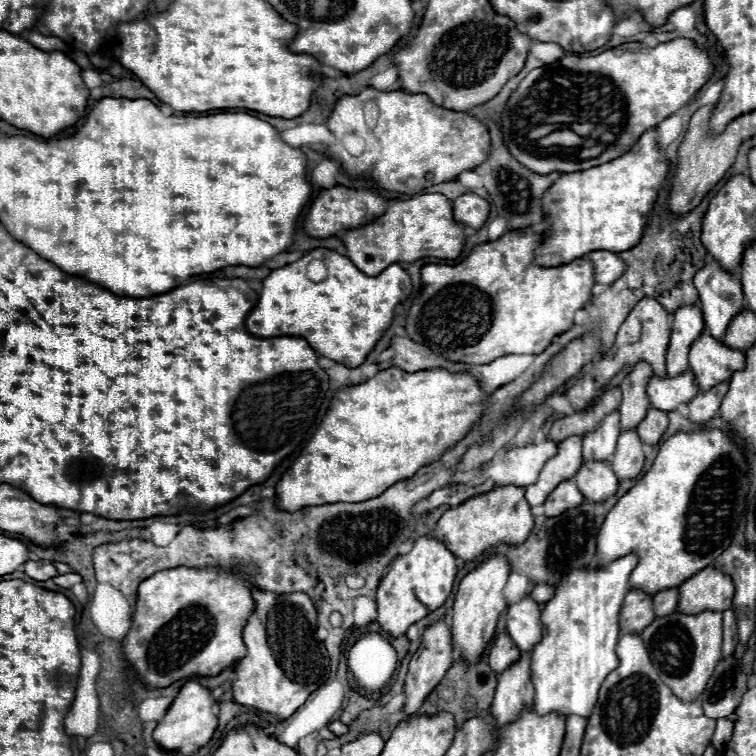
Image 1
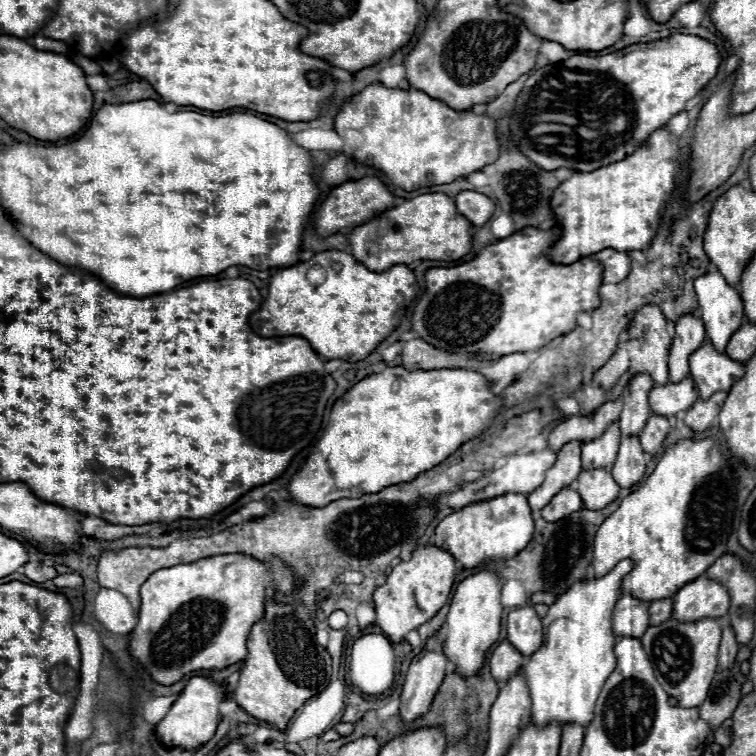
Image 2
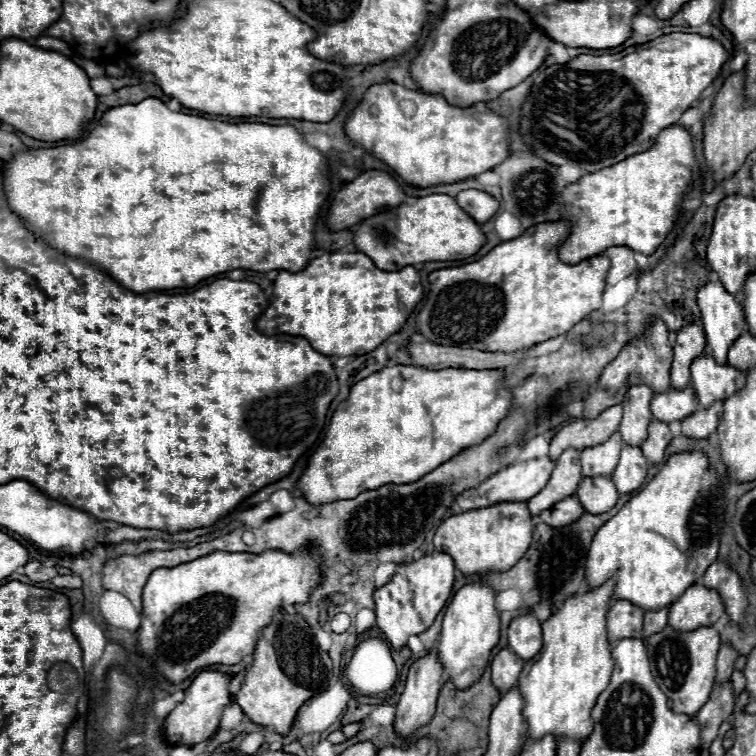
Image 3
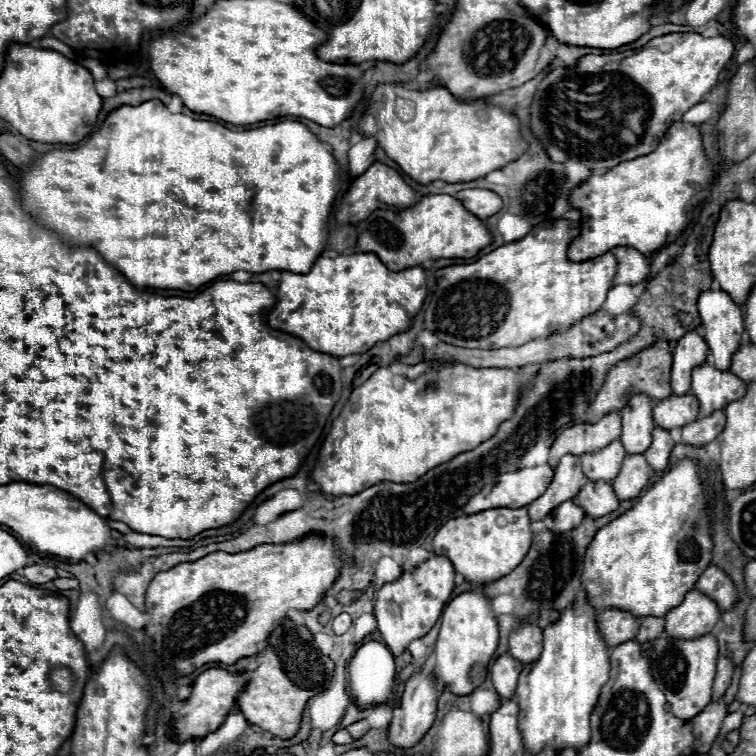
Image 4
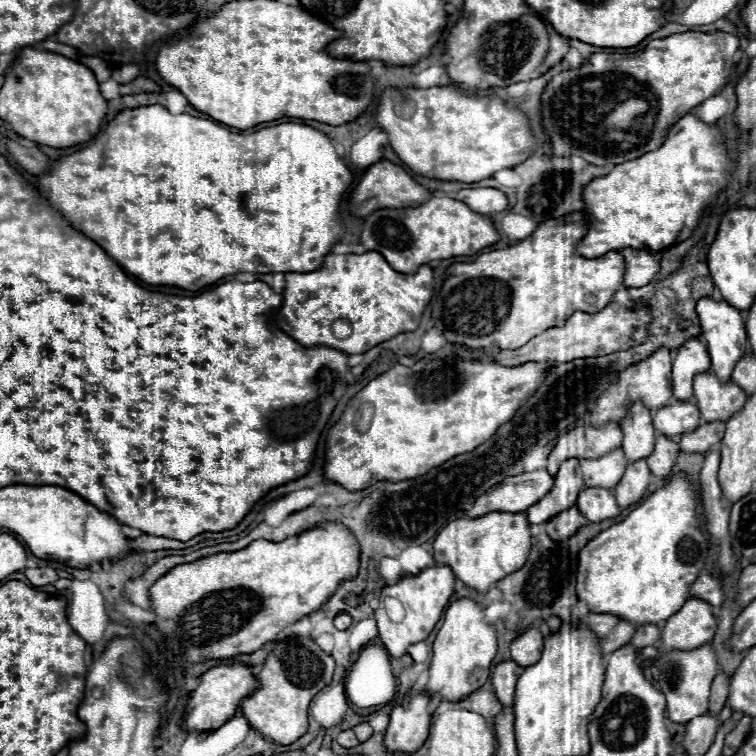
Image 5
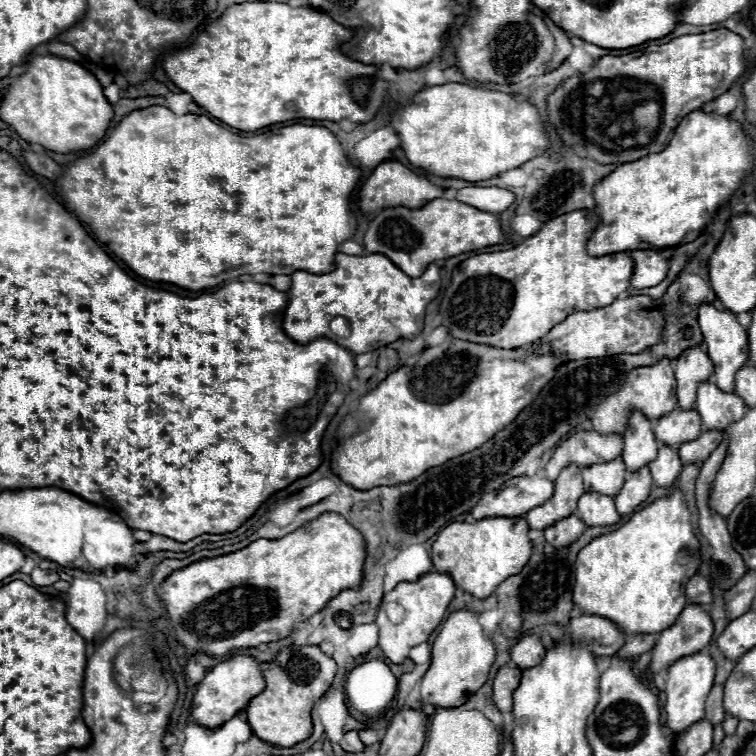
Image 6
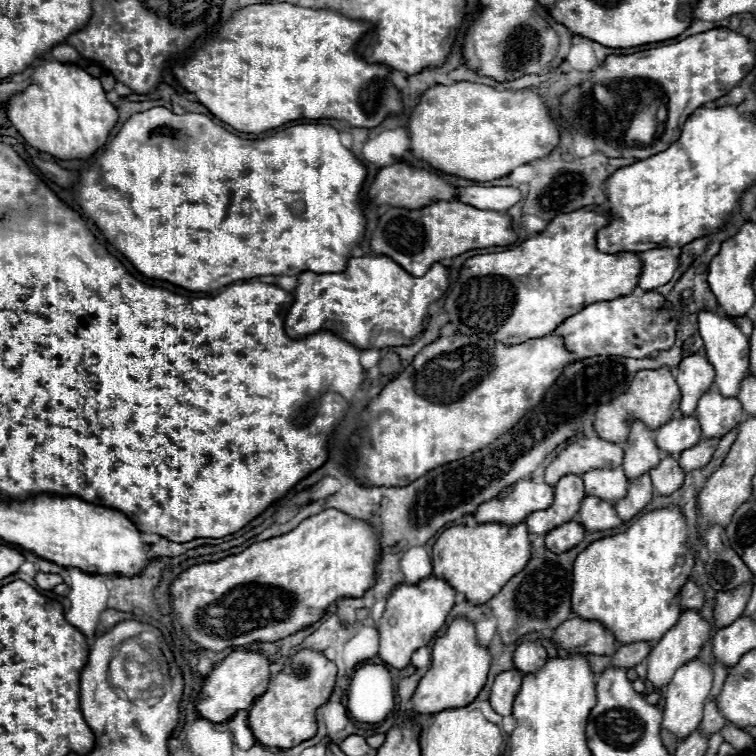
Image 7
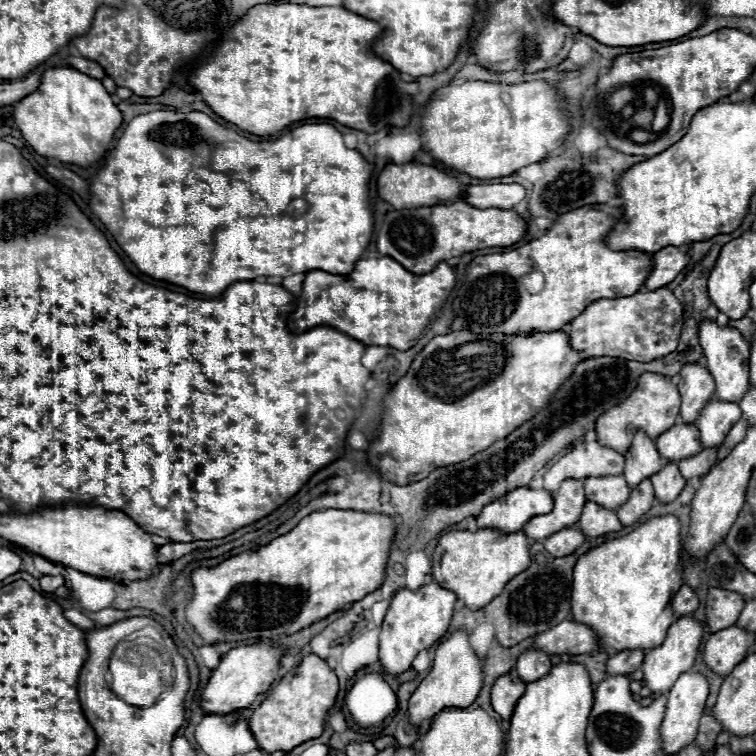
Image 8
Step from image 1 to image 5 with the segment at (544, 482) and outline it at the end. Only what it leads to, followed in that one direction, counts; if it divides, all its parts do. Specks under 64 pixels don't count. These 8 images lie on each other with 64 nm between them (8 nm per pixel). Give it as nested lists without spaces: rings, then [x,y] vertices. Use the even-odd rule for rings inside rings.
[[[570,458],[560,466],[554,478],[554,488],[548,492],[548,496],[544,496],[540,502],[536,502],[526,510],[528,522],[546,524],[552,516],[572,508],[582,490],[584,490],[584,478],[580,472],[580,464],[576,458]]]

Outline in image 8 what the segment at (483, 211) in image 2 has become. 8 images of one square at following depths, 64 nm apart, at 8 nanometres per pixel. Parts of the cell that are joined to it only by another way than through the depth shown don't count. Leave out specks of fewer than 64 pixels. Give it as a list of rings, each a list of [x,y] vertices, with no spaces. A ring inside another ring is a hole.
[[[478,184],[464,192],[464,202],[476,208],[512,208],[526,196],[520,184]]]

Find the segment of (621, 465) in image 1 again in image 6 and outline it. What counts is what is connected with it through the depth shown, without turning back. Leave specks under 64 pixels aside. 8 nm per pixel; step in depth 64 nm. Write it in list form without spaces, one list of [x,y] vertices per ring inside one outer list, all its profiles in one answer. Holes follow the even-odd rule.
[[[646,466],[640,468],[640,472],[628,472],[624,488],[614,498],[616,510],[622,516],[632,514],[632,510],[638,508],[648,498],[650,490],[652,490],[652,478],[650,478],[650,470]]]

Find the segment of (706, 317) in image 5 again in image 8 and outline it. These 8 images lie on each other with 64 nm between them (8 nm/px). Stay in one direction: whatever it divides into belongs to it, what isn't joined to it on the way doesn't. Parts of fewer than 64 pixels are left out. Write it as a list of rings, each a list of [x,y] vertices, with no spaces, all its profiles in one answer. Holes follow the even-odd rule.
[[[704,320],[704,324],[700,324],[700,346],[704,348],[704,358],[706,358],[706,366],[710,370],[710,374],[716,380],[716,392],[720,400],[728,400],[728,402],[738,402],[746,392],[748,392],[748,358],[750,358],[750,346],[748,342],[742,338],[742,334],[734,328],[720,328],[716,322],[712,320]]]

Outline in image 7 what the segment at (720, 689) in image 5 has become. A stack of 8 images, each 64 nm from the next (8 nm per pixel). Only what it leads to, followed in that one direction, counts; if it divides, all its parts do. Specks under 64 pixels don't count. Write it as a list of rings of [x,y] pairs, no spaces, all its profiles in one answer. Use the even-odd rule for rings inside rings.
[[[716,700],[714,702],[706,702],[704,706],[704,718],[700,722],[700,732],[710,738],[714,732],[720,732],[726,726],[726,720],[720,716],[718,708],[716,708]]]

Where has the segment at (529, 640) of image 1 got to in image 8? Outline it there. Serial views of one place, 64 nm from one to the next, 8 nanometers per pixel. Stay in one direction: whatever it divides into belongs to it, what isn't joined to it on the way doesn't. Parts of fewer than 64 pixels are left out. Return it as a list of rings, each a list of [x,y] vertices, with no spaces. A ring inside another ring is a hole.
[[[528,650],[528,652],[522,652],[520,654],[518,664],[516,664],[516,670],[518,670],[518,676],[526,684],[530,684],[530,682],[536,682],[536,680],[544,678],[546,674],[550,674],[552,662],[550,662],[550,656],[548,654],[536,652],[536,650]]]

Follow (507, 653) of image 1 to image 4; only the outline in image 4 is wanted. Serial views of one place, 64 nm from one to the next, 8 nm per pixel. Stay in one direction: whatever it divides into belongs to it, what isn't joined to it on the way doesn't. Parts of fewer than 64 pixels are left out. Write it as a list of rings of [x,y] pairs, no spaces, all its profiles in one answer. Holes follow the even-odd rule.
[[[500,656],[492,664],[492,670],[490,670],[492,682],[494,682],[494,688],[500,694],[502,702],[506,702],[514,696],[520,672],[522,672],[522,664],[512,656]]]

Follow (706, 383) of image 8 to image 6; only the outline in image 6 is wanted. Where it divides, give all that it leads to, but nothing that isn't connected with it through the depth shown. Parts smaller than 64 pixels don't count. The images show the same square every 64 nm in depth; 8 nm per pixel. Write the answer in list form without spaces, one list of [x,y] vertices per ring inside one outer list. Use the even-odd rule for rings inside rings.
[[[700,346],[690,348],[688,352],[682,352],[682,356],[674,362],[674,376],[678,382],[678,388],[676,388],[678,406],[694,408],[698,384],[710,380],[712,374],[714,374],[714,364]]]

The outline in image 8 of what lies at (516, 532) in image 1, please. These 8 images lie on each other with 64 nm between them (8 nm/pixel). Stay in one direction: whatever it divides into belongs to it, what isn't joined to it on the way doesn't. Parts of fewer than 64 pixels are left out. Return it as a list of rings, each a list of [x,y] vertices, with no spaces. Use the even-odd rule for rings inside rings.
[[[454,530],[440,538],[434,556],[434,582],[442,588],[454,592],[458,600],[466,604],[470,610],[480,610],[484,604],[490,604],[512,576],[518,576],[532,562],[528,554],[528,544],[524,532],[504,534],[498,530],[478,530],[478,532],[462,532]]]

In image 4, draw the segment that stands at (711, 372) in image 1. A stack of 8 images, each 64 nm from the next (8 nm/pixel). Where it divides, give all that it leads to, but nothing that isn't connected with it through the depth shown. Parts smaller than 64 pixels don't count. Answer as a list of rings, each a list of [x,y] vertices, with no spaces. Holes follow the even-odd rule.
[[[704,364],[692,372],[694,396],[700,402],[700,416],[710,416],[716,410],[726,410],[728,404],[744,398],[746,384],[732,372],[720,372]]]

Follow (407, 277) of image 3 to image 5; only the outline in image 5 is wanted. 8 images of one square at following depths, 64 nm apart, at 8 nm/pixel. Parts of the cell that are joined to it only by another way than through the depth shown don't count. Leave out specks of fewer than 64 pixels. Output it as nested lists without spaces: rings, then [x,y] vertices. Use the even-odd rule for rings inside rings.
[[[366,252],[366,254],[330,254],[324,260],[324,266],[316,272],[290,272],[286,274],[286,288],[284,288],[284,304],[278,312],[276,324],[282,332],[290,338],[300,342],[302,346],[316,346],[326,344],[346,354],[364,354],[370,348],[392,340],[398,334],[414,332],[420,324],[422,312],[434,294],[434,274],[432,266],[422,266],[416,274],[402,274],[396,272],[382,254]],[[334,320],[348,320],[352,326],[352,334],[344,340],[336,338],[330,330]]]

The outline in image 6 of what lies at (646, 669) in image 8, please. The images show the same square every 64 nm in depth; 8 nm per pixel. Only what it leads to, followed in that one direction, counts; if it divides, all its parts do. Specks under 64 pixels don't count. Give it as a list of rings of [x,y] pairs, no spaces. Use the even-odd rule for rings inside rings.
[[[688,604],[680,612],[676,624],[658,636],[652,650],[650,674],[664,674],[664,670],[668,670],[676,660],[700,652],[710,644],[712,634],[712,618],[702,608],[696,608],[696,604]]]

